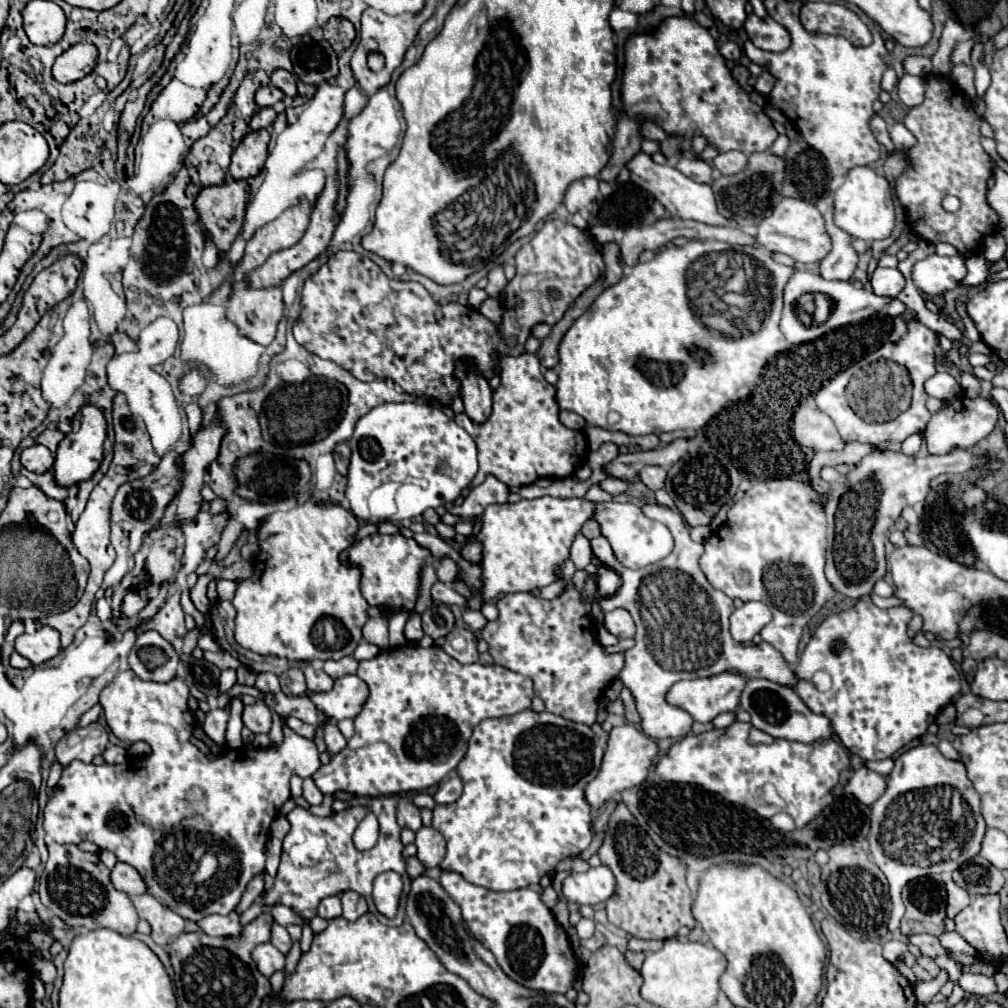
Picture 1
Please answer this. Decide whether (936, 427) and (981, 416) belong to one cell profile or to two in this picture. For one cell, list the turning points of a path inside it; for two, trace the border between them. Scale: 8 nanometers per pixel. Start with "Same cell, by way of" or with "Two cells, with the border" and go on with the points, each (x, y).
Same cell, by way of (959, 425)

